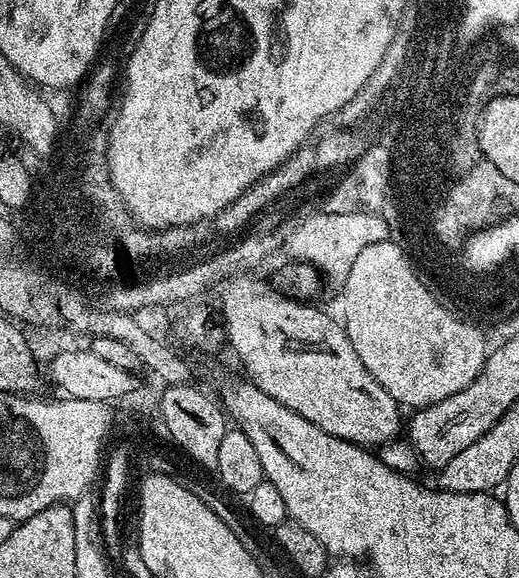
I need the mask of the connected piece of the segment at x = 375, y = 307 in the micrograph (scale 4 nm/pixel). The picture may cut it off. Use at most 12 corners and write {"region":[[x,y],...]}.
{"region":[[394,241],[340,290],[356,355],[401,406],[464,391],[482,338],[423,292]]}

